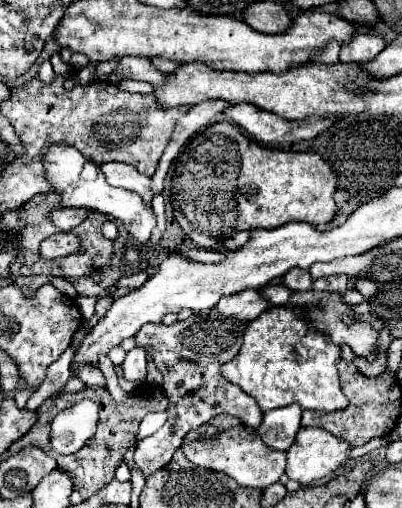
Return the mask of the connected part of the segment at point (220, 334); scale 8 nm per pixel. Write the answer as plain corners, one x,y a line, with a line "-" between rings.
206,311
202,315
192,315
186,321
176,321
174,325
164,323
146,323
136,339
136,347
152,349
152,361
164,375
162,389
170,401
168,419
154,435
138,441
138,449
134,453
134,465
142,471
144,477
154,471
166,467
174,455
174,451
182,445
182,439
188,431
198,429
208,419
220,413
228,413
238,417
248,427
258,427
262,423
262,411
250,395
246,395
236,385
228,383
220,375
220,365
230,361
242,347
242,335
246,329
246,321
238,321
234,317
218,315
216,311

